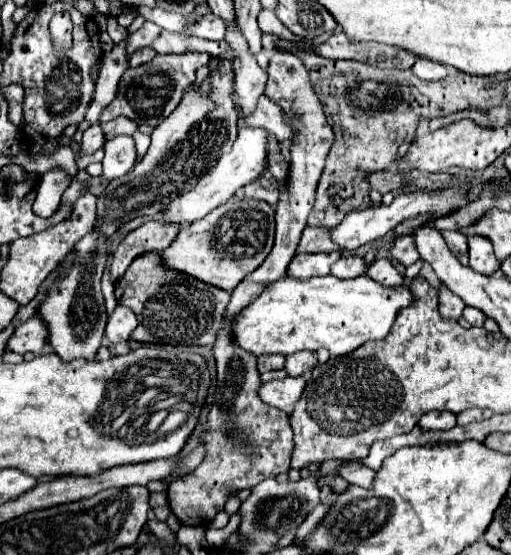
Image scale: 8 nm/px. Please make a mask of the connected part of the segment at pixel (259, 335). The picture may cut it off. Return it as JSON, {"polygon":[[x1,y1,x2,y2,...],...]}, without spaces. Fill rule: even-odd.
{"polygon":[[330,274,310,280,286,276,268,284,258,298,232,318,230,334,236,346,254,356,288,356,298,350,316,352,318,348,326,348,334,356,350,354,366,340,384,338,392,328,396,310,408,306,408,302,412,302,412,296,406,286,384,288,366,274,352,280,332,278]]}

